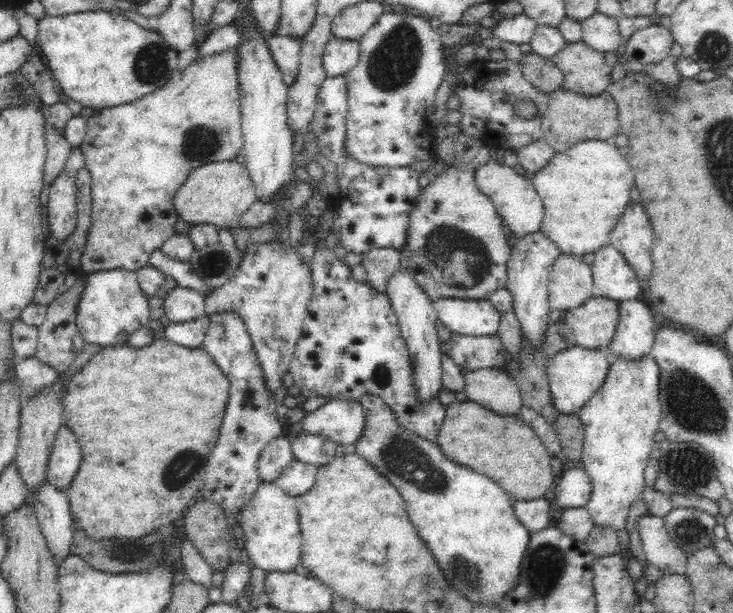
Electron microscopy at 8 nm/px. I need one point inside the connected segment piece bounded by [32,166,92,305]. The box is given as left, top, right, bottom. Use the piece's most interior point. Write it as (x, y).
(59, 268)

